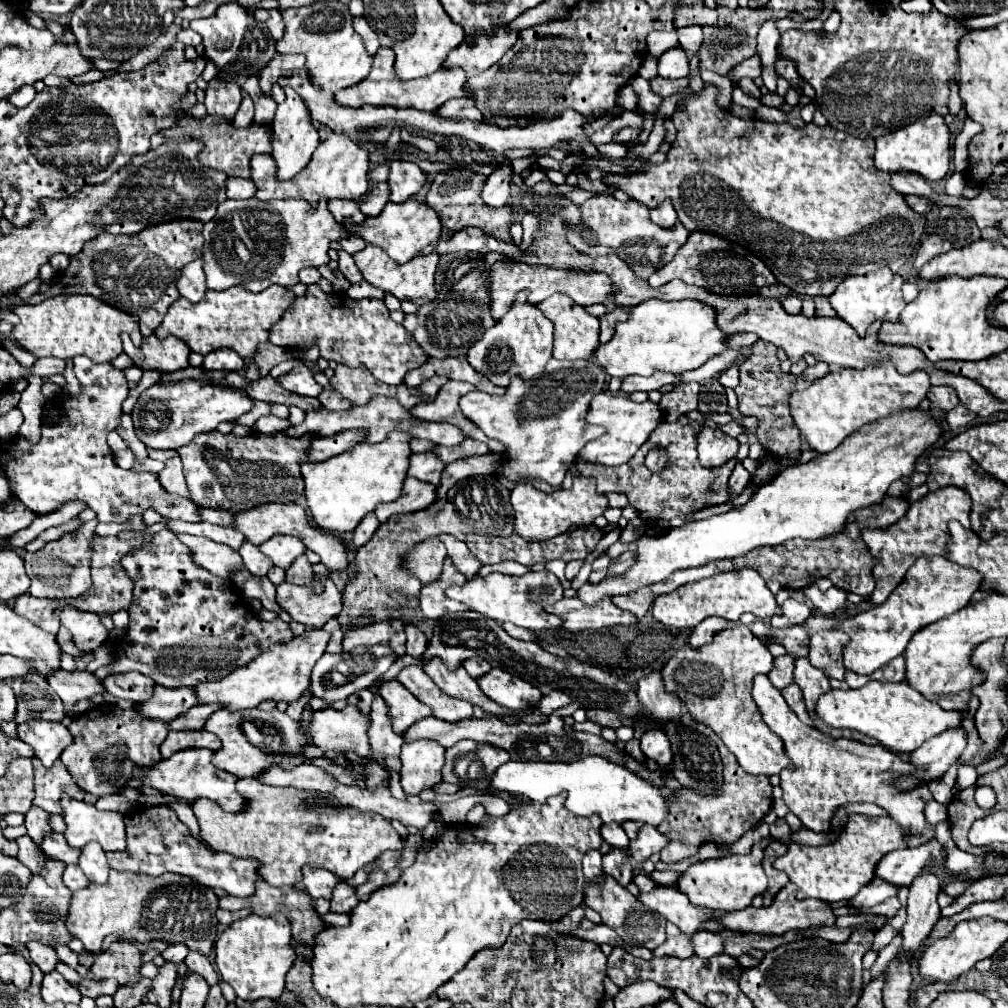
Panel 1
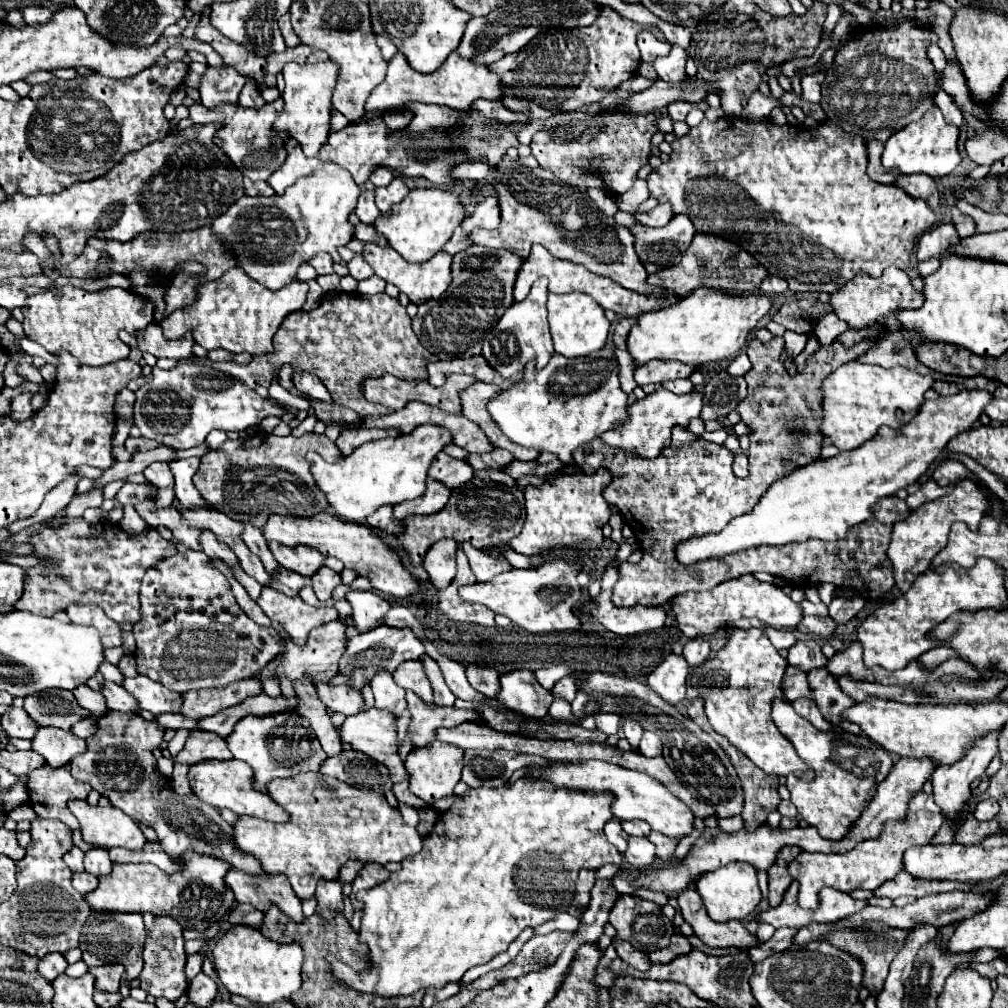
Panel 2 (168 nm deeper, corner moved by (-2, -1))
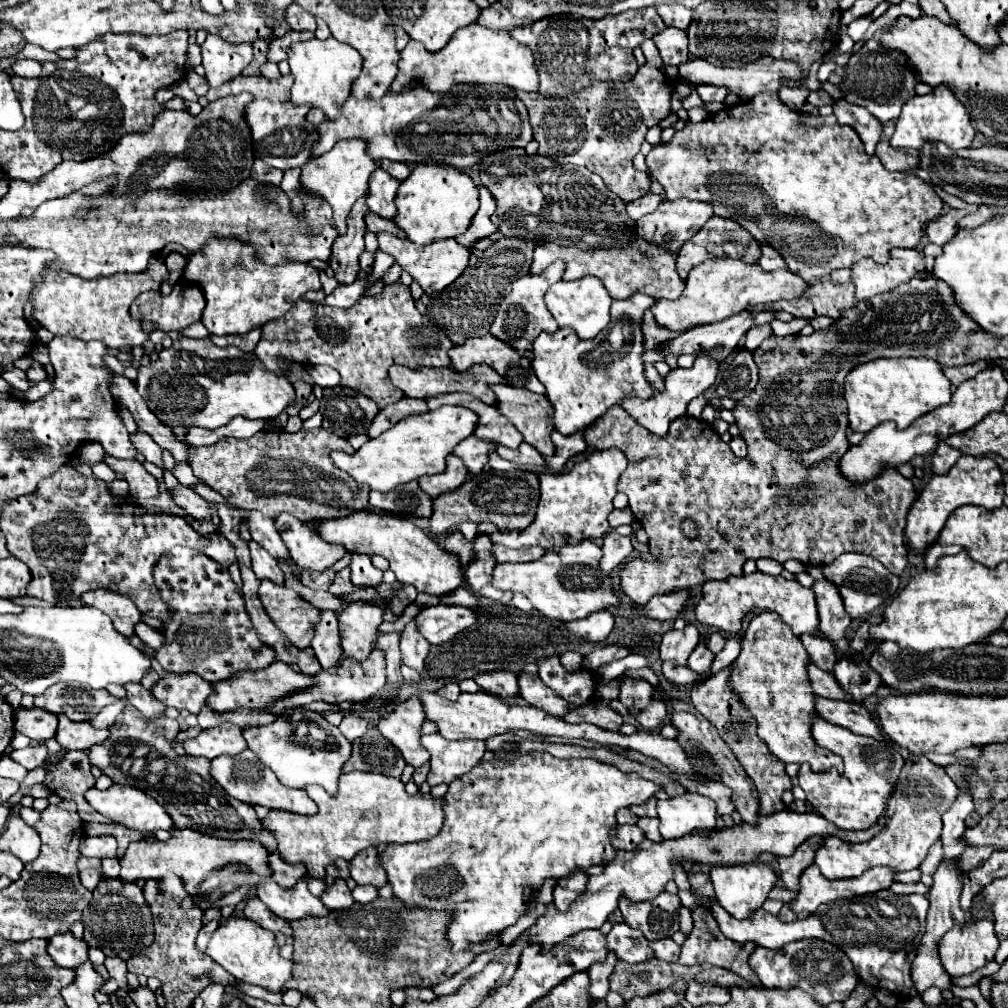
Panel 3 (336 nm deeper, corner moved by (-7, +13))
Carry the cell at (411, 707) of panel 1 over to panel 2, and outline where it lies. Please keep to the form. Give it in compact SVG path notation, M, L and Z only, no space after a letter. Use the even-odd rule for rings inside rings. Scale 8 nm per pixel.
M407 691L407 707L411 711L409 735L417 747L427 747L435 741L439 727L457 727L459 723L485 723L485 719L473 709L457 709L455 705L443 707L435 703L423 703L413 691Z

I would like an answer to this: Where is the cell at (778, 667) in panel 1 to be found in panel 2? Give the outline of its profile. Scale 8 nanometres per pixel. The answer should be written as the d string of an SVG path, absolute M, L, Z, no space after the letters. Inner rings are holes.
M787 667L785 679L783 679L783 691L789 701L795 699L811 699L811 687L807 687L807 675L799 671L797 667Z

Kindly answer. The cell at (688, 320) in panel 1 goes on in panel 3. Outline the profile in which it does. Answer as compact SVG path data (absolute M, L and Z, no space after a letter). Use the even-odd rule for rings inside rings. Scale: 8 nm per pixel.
M720 259L720 261L706 261L692 269L690 277L686 279L686 289L680 299L658 299L652 307L652 315L660 327L670 331L688 331L696 325L716 323L726 317L738 315L754 305L762 305L766 301L792 301L798 299L808 283L794 275L788 269L778 271L764 271L758 263L748 265L736 259Z

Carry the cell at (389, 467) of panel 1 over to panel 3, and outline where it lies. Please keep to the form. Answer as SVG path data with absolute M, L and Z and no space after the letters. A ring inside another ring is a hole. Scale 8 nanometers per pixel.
M442 405L436 411L428 411L424 415L416 417L406 417L398 421L392 429L384 431L382 435L368 439L356 453L340 453L332 451L330 459L332 463L346 471L356 485L368 487L370 491L380 491L388 493L396 489L398 485L404 485L408 481L416 481L422 475L434 475L442 473L446 469L446 457L452 453L452 449L472 435L476 427L476 413L464 407L452 407L452 405Z

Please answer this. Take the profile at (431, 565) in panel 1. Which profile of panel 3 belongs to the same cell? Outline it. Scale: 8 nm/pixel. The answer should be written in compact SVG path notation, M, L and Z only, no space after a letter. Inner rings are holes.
M460 531L448 533L444 539L444 549L460 559L460 565L466 565L466 561L472 561L472 541L466 541Z

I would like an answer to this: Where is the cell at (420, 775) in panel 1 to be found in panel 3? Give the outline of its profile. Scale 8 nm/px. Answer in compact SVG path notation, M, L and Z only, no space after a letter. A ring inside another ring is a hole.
M424 735L422 747L430 753L430 771L426 781L430 785L450 783L456 777L468 773L484 755L484 741L480 739L458 739L448 741L434 735Z

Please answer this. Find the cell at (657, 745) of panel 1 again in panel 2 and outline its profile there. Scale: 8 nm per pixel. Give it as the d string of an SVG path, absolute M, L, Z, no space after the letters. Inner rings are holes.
M645 731L643 737L641 737L641 743L639 743L639 751L645 757L661 755L661 741L659 741L659 737L655 733L651 733L651 731Z

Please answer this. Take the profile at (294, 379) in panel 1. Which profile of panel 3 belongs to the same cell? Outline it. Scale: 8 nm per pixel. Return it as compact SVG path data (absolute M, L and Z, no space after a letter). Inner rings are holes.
M312 365L312 367L308 367L308 373L314 379L314 383L320 387L338 387L340 385L338 371L328 365Z

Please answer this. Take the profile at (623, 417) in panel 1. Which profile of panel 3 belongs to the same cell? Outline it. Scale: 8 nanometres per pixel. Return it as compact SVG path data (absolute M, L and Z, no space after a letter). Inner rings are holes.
M700 355L690 369L680 369L680 367L678 367L678 369L670 371L670 373L664 377L664 385L666 385L664 391L656 393L656 395L650 397L650 399L636 399L636 401L632 401L632 397L630 397L628 401L622 401L620 405L622 405L622 409L624 409L638 425L642 425L642 427L646 427L650 433L662 437L662 435L668 435L668 427L670 427L670 423L672 423L674 419L686 415L688 403L690 403L694 397L698 397L700 393L704 393L704 391L714 383L716 373L718 373L718 363L712 361L712 359L708 359L708 357L704 357L704 355Z

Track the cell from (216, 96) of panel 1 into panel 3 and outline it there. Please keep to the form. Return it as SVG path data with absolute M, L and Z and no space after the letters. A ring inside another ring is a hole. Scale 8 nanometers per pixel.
M208 35L202 45L202 65L210 87L220 87L238 75L252 61L252 43L228 45L216 35Z

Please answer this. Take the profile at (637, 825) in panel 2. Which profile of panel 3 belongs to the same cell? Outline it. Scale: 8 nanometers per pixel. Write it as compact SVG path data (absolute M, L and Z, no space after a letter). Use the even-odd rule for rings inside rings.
M651 797L646 803L642 803L642 805L634 805L630 807L630 810L638 815L638 817L651 817L657 818L657 799L655 797Z

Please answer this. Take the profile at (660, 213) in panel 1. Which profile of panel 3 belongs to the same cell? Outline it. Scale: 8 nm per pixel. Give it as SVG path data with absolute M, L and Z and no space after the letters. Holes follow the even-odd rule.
M650 193L650 195L644 195L644 197L636 199L636 201L626 203L626 211L628 211L628 215L630 215L632 221L638 221L640 217L644 217L648 213L654 213L660 203L662 203L662 197Z

